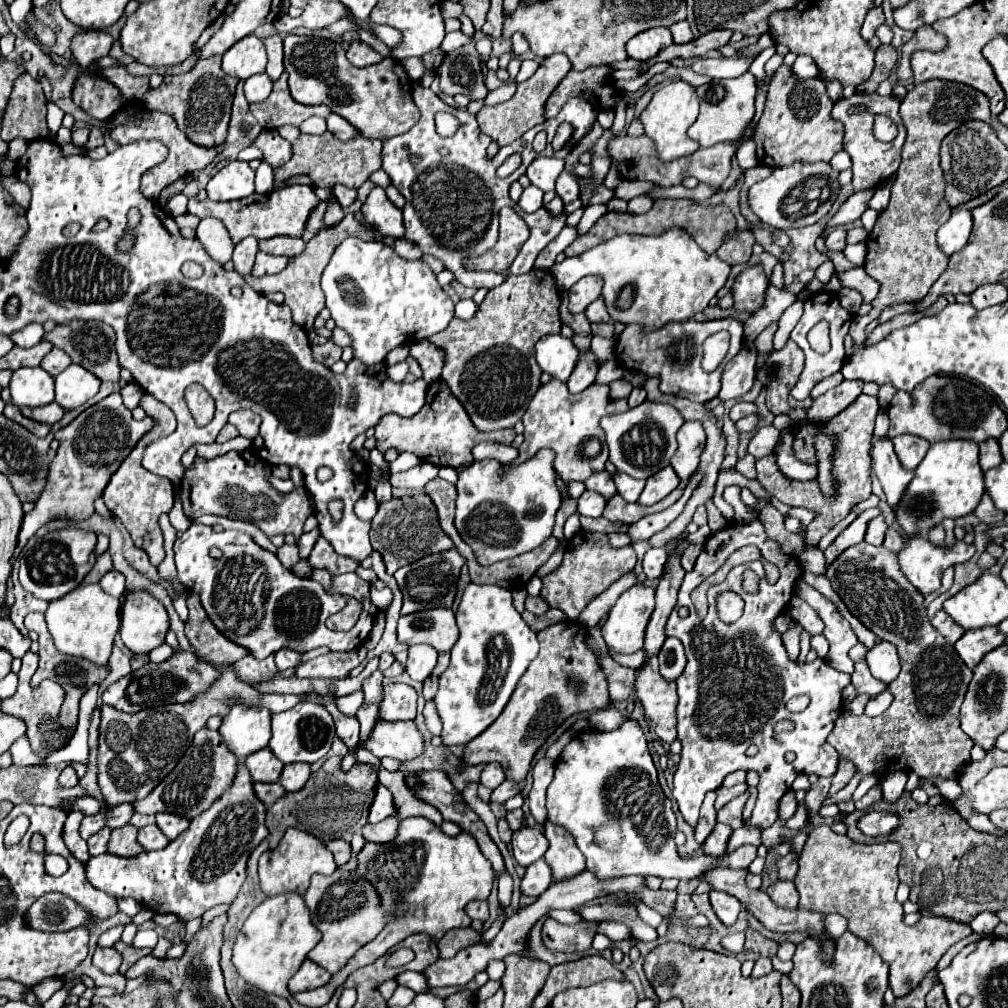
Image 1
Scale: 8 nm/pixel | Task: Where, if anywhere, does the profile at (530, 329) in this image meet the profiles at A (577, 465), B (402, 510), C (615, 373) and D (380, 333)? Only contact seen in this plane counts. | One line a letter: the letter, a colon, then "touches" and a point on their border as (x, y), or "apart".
A: touches (529, 402)
B: apart
C: apart
D: touches (440, 330)

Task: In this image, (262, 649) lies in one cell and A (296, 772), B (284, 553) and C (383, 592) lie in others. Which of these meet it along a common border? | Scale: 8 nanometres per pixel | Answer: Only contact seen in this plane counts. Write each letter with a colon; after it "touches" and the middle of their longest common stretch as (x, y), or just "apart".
A: apart
B: touches (282, 563)
C: touches (370, 599)

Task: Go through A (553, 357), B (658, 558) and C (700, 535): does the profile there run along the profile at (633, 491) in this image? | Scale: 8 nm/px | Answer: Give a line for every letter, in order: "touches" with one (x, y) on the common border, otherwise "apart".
A: apart
B: apart
C: apart

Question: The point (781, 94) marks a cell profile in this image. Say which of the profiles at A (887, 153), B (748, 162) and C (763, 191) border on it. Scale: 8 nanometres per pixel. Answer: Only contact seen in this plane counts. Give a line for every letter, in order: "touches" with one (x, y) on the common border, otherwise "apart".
A: touches (843, 135)
B: touches (756, 150)
C: touches (802, 161)

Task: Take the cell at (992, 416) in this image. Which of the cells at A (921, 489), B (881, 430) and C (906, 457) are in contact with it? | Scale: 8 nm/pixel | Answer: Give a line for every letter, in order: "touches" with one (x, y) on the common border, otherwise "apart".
A: touches (956, 438)
B: touches (888, 422)
C: touches (912, 435)

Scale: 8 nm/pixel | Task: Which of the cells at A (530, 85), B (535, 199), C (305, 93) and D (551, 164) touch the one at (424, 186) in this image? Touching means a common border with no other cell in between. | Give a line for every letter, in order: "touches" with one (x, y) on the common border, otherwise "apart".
A: touches (525, 132)
B: touches (525, 211)
C: touches (415, 123)
D: touches (542, 155)

